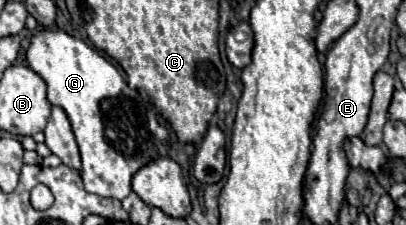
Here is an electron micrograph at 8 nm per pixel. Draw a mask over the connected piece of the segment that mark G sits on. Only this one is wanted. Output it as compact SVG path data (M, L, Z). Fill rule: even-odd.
M40 30L30 42L26 58L30 68L44 78L48 86L48 102L52 106L60 106L72 124L72 132L82 154L80 176L84 180L84 188L98 196L124 200L130 194L132 176L144 164L166 156L164 148L170 142L170 136L160 122L160 116L152 102L148 98L142 98L138 90L132 90L120 76L120 72L104 56L100 56L86 42L66 34L64 30Z

